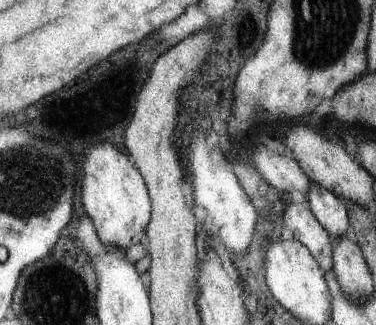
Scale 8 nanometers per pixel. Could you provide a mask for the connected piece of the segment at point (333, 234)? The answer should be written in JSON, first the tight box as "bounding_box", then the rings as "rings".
{"bounding_box":[306,182,350,240],"rings":[[[310,182],[306,196],[310,212],[329,234],[331,240],[341,239],[345,234],[350,234],[347,210],[343,200],[313,182]]]}

